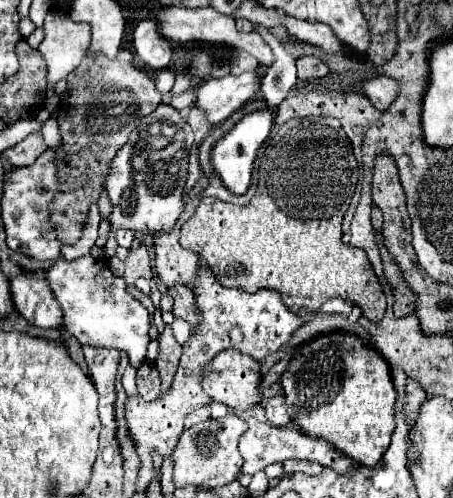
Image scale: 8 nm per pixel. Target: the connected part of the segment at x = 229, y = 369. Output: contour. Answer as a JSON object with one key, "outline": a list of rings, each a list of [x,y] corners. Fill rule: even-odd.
{"outline":[[[226,349],[212,357],[204,367],[202,367],[202,389],[208,397],[214,401],[226,403],[228,407],[234,409],[248,409],[254,405],[262,403],[258,383],[260,383],[260,363],[248,355],[242,355],[240,351]]]}

